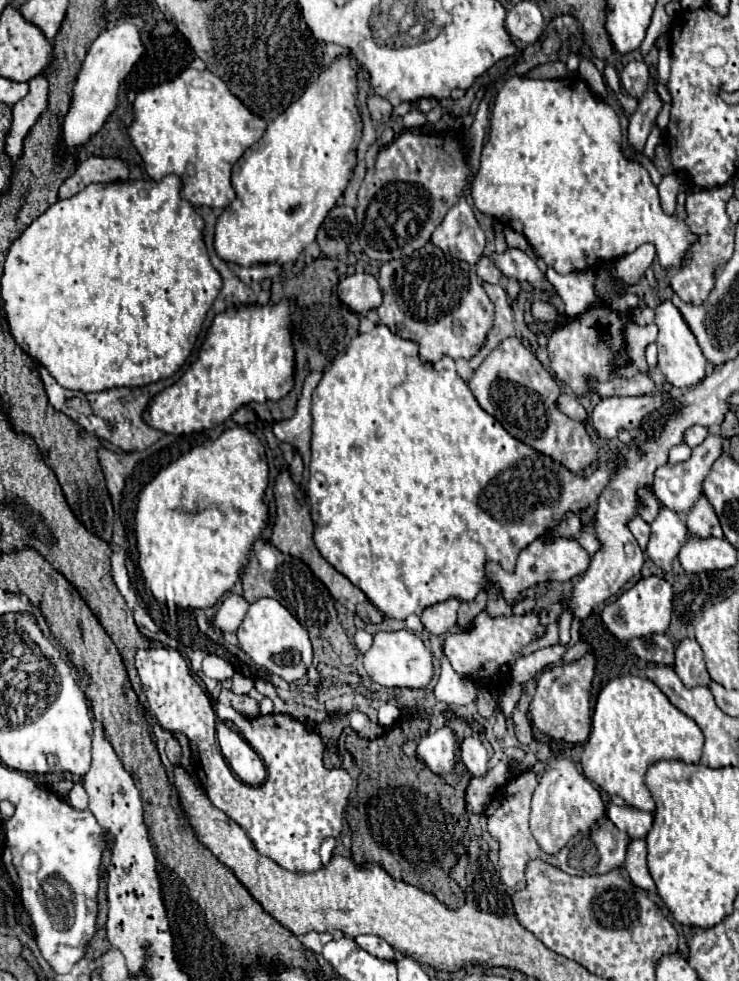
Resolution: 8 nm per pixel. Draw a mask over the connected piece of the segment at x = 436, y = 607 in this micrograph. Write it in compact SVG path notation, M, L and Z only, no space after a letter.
M449 598L449 600L437 602L429 608L425 608L421 614L421 622L429 632L441 636L457 624L457 610L459 610L459 600Z

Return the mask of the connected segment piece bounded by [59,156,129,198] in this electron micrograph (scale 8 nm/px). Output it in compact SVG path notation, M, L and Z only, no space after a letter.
M89 156L85 162L79 162L75 172L61 184L59 198L71 198L91 182L107 184L107 182L127 180L127 176L129 170L123 166L121 160L113 160L113 158L105 160L105 158Z

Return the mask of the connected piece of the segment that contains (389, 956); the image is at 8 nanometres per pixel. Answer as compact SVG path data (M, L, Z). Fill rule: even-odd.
M365 934L365 936L357 936L355 942L367 950L369 954L377 956L377 958L383 958L383 960L395 960L395 950L379 936L371 936L371 934Z

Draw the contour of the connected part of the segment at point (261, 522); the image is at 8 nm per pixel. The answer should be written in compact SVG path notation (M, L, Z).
M235 426L226 429L215 442L193 447L143 488L135 513L138 567L157 602L173 602L179 608L213 608L235 586L249 564L253 542L269 520L269 508L263 502L267 476L269 466L263 444L253 432Z

